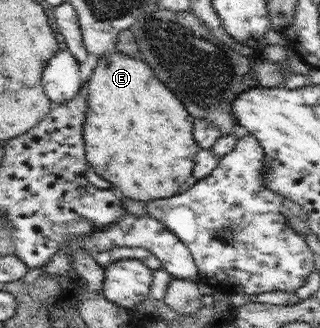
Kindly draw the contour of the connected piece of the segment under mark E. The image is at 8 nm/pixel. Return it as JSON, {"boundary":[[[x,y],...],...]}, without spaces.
{"boundary":[[[116,50],[97,60],[87,82],[87,110],[83,125],[85,158],[93,170],[112,184],[112,189],[121,196],[148,203],[153,199],[172,197],[178,187],[192,175],[194,157],[198,145],[192,139],[192,115],[180,103],[180,99],[156,79],[152,66],[141,57],[131,56]]]}

